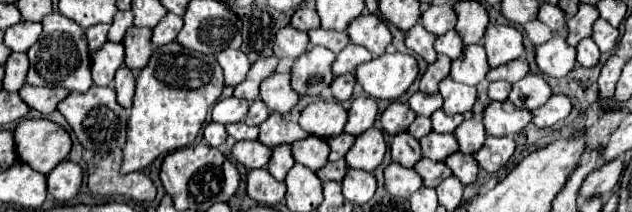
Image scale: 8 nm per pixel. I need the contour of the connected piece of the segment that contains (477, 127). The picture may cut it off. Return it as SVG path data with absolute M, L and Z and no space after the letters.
M464 120L456 130L454 136L460 142L460 152L464 154L474 154L478 152L478 148L482 148L484 140L486 140L486 132L484 132L484 124L480 120Z

